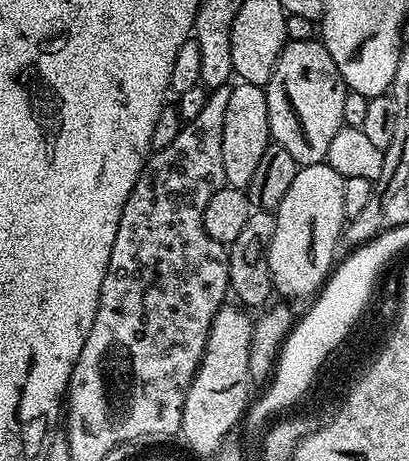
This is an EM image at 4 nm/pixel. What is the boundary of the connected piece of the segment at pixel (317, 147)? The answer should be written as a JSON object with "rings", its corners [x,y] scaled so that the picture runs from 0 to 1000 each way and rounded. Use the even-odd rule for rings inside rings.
{"rings":[[[790,87],[704,89],[645,195],[660,249],[663,304],[719,336],[726,360],[778,358],[800,343],[807,308],[839,280],[836,232],[853,191],[807,128]]]}

